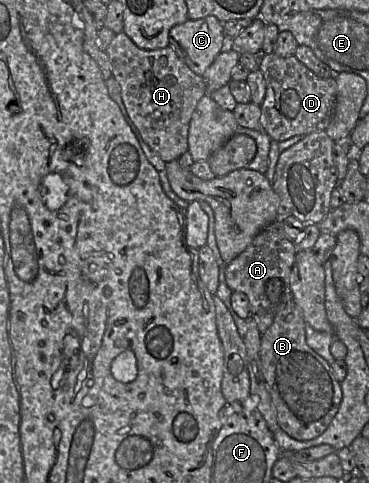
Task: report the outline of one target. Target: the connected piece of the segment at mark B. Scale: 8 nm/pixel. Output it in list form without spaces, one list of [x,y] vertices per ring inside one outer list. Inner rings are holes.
[[[294,300],[274,315],[271,326],[261,336],[260,359],[263,375],[277,413],[280,428],[292,438],[306,441],[320,436],[329,427],[342,401],[342,388],[331,365],[306,343],[306,322]]]

